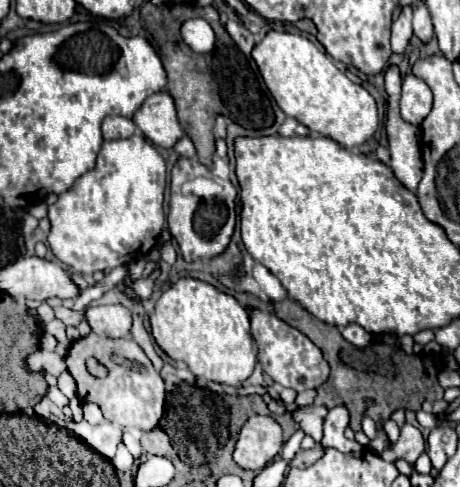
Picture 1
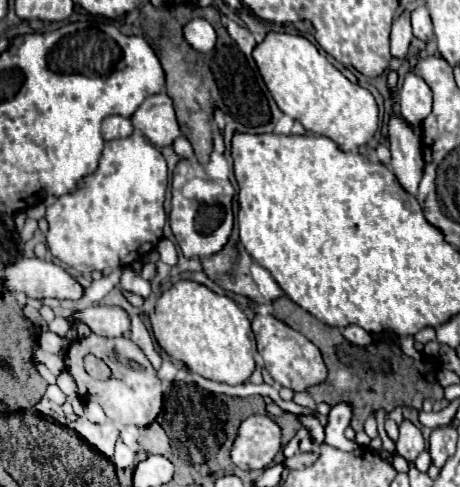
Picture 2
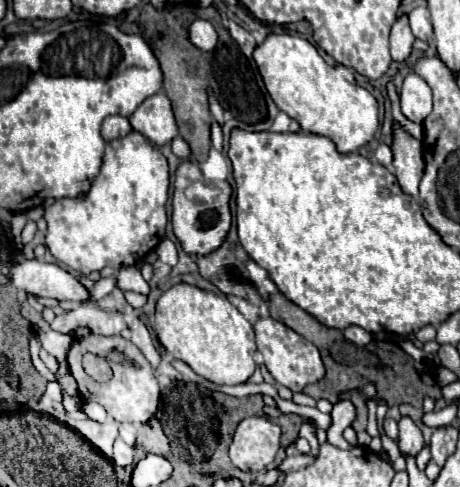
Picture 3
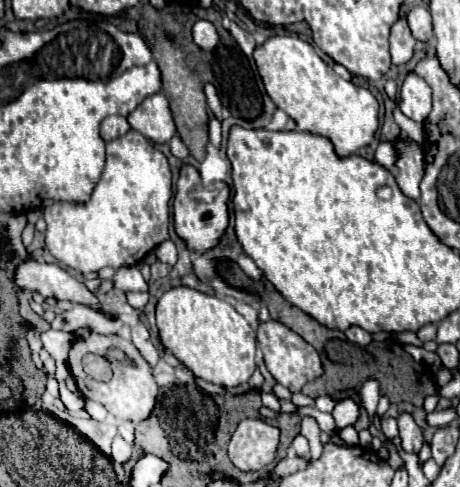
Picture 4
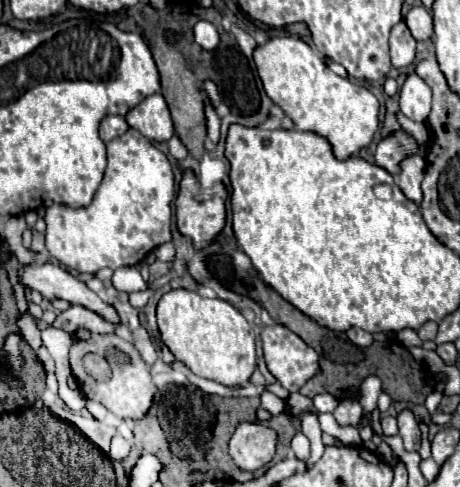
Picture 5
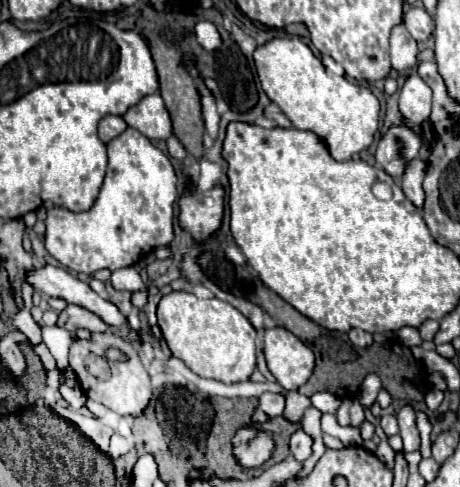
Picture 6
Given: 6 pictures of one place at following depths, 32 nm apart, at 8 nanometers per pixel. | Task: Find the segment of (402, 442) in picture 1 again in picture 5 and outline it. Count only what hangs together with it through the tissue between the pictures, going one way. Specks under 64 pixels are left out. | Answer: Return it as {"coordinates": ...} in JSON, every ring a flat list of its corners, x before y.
{"coordinates":[[402,410,398,414,398,428,400,428,400,436,404,440,404,448,408,452,418,450,420,440,422,440,422,432,420,432,418,422,416,422,416,418,414,418,414,414,410,410]]}

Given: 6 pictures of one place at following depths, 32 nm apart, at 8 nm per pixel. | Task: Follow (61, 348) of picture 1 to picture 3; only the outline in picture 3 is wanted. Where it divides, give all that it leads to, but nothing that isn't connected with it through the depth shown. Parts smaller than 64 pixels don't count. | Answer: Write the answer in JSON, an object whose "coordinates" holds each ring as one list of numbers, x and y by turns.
{"coordinates":[[96,304,76,306,68,314,56,316,50,324,52,330,62,334,68,334,78,326,88,326,94,334,100,334,100,336,118,336,124,328,128,328,120,312,110,312]]}

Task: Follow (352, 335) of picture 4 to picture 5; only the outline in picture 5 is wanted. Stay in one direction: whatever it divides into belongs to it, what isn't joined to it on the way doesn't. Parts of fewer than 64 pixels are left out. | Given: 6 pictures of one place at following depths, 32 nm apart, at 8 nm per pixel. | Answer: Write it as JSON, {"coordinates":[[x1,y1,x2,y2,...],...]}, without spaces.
{"coordinates":[[350,328,350,330,346,332,346,336,348,336,356,346,370,346,370,344,372,344,372,336,370,336,366,330,362,330,362,328]]}

